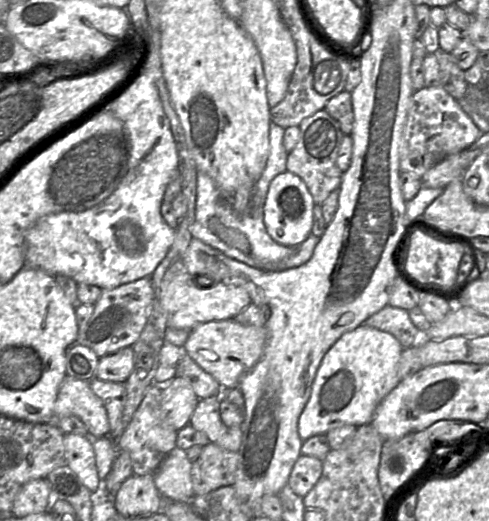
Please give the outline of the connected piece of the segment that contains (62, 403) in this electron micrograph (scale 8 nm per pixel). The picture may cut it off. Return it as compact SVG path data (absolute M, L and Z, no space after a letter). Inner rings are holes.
M69 376L64 378L54 404L53 418L49 423L56 425L57 419L69 415L83 421L91 438L110 435L106 408L92 391L88 380Z

